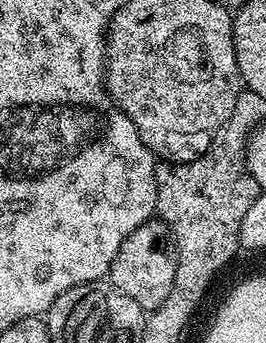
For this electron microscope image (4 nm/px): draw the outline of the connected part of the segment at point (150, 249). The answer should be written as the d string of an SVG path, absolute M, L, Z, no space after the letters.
M159 220L143 222L118 248L118 256L114 256L110 271L111 285L121 290L130 300L134 300L146 312L157 310L170 296L170 288L176 275L176 255L171 249L164 250L164 241L169 241L167 226Z

